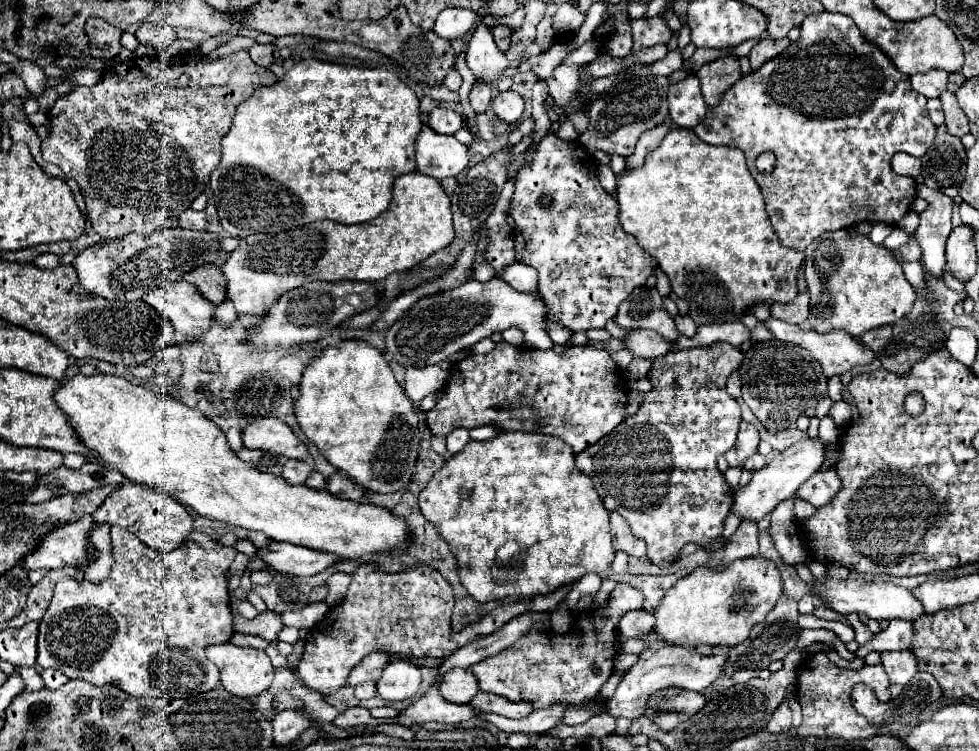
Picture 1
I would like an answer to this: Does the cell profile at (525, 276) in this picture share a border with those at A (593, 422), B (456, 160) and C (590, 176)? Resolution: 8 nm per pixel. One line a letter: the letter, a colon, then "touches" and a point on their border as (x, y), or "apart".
A: apart
B: apart
C: touches (535, 270)

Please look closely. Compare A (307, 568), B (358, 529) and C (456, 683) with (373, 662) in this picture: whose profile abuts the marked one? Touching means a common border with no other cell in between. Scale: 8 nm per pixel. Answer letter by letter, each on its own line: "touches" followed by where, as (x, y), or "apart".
A: apart
B: apart
C: apart

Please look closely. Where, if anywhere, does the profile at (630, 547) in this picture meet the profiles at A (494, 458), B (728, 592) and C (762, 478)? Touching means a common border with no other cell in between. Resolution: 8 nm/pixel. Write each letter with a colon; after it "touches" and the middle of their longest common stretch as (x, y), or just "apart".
A: touches (611, 533)
B: apart
C: apart

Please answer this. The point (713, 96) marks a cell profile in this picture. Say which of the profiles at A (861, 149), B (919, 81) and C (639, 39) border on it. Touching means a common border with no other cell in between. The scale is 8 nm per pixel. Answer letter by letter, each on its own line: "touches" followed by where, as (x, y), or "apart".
A: touches (724, 92)
B: apart
C: apart

